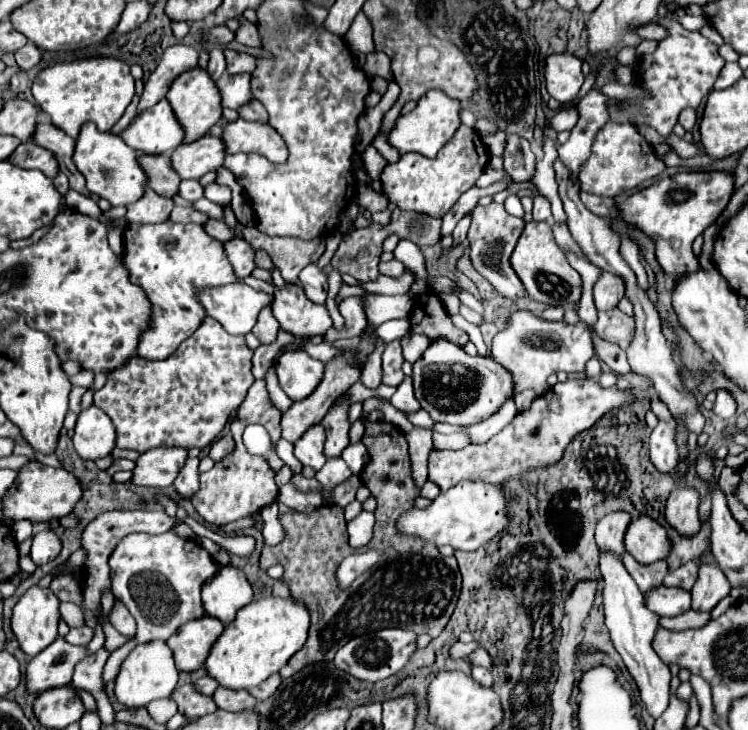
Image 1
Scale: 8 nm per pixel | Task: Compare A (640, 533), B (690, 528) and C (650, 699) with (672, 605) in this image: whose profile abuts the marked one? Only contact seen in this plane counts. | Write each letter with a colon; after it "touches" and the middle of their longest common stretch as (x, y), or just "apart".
A: apart
B: apart
C: touches (648, 608)

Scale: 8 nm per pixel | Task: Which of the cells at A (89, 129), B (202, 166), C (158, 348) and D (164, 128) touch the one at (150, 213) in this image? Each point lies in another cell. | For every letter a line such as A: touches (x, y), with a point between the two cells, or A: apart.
A: touches (139, 197)
B: apart
C: touches (146, 223)
D: apart

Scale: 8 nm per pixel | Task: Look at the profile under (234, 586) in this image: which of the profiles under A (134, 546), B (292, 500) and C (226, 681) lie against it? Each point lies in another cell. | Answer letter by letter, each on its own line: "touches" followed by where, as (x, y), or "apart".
A: touches (201, 590)
B: apart
C: touches (236, 613)

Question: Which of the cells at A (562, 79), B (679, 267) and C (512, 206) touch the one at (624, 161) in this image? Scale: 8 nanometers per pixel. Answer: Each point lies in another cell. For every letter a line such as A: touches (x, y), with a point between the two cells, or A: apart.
A: apart
B: touches (643, 185)
C: apart

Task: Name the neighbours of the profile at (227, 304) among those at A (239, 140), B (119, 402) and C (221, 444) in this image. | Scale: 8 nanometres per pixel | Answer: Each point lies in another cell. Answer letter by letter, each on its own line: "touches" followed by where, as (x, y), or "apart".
A: apart
B: touches (224, 327)
C: apart

